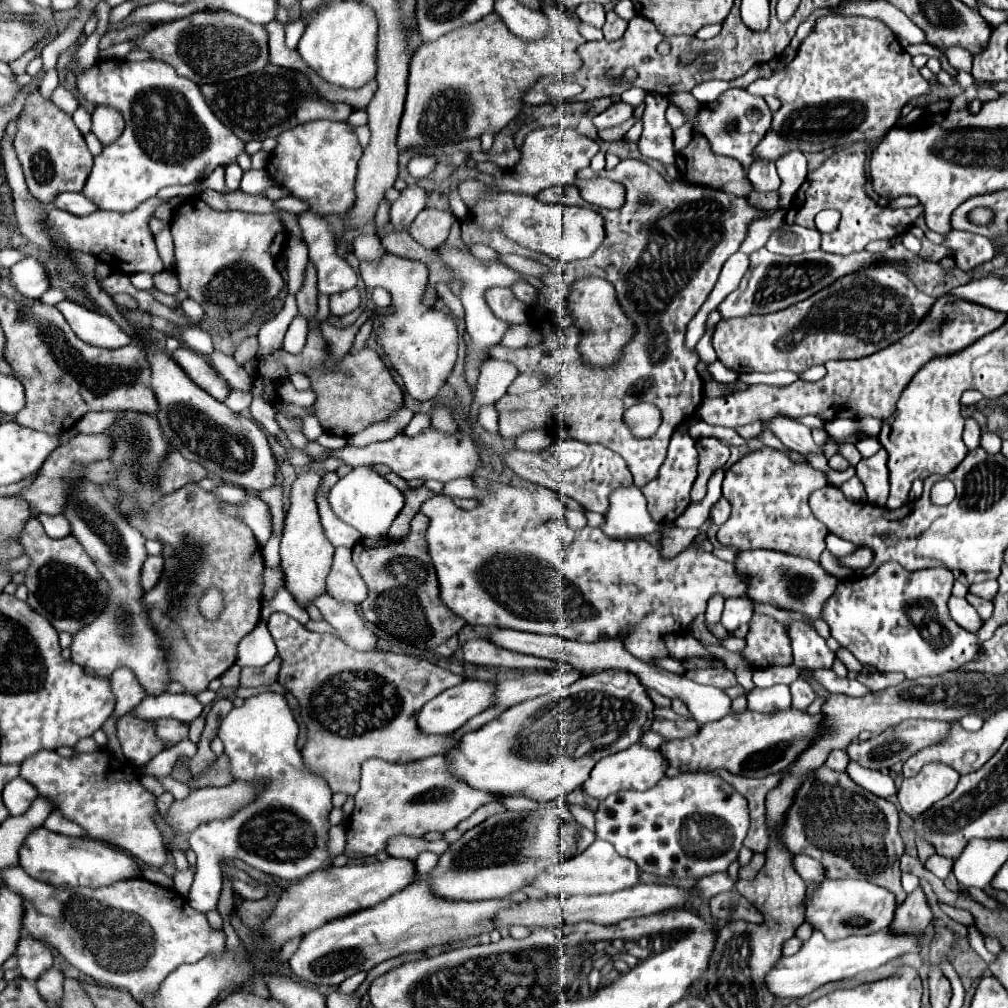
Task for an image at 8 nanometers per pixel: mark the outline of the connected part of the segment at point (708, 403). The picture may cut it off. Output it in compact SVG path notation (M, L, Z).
M937 299L931 311L919 321L911 335L895 341L893 345L869 355L865 359L853 361L829 361L825 363L827 375L819 381L795 381L785 387L773 385L749 385L747 389L735 391L727 397L719 399L703 399L697 409L701 421L719 427L743 427L755 421L769 419L771 415L789 415L803 417L815 415L825 421L833 419L863 419L877 417L885 421L895 413L895 405L907 387L907 383L915 377L915 371L929 363L939 355L951 355L969 347L989 331L999 327L999 313L987 307L979 307L977 303L951 303L951 299Z

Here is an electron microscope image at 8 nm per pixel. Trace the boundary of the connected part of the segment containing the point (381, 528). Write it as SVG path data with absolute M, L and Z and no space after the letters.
M355 467L333 485L329 491L329 503L333 507L333 513L341 521L353 525L363 537L385 537L389 525L403 509L403 493L385 477L375 473L373 467Z

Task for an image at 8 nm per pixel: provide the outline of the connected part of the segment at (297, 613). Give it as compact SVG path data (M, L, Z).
M285 587L280 588L270 601L264 600L261 610L261 619L265 621L271 614L278 611L286 613L303 625L310 620L307 611L297 605L297 602Z

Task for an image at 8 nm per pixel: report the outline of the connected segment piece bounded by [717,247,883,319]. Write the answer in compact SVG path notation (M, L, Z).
M765 247L751 253L749 259L751 259L749 273L747 273L749 281L739 285L717 307L717 311L721 313L723 319L757 315L757 313L775 313L779 309L785 309L799 301L809 299L813 293L817 293L819 289L827 287L829 283L833 283L835 279L843 277L847 273L853 273L863 267L869 267L871 263L883 261L881 255L871 255L867 251L859 251L859 253L845 255L845 257L825 253L825 251L813 251L813 253L805 253L805 255L797 255L797 257L785 257L785 255L771 255L771 251L767 251Z

